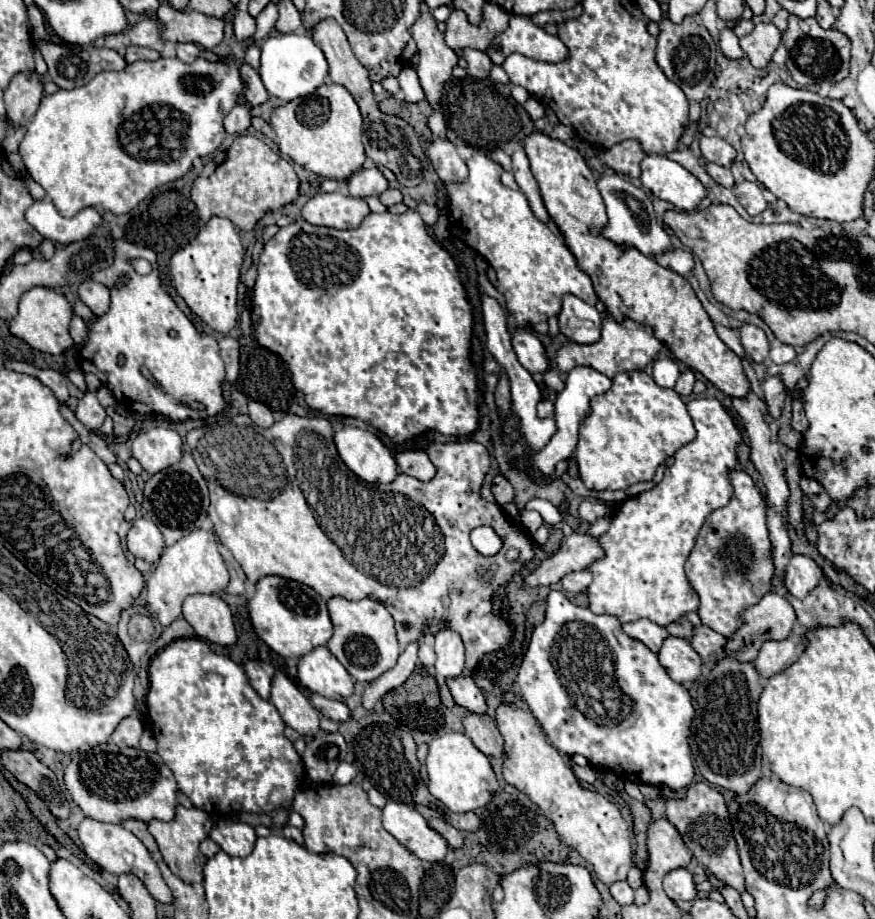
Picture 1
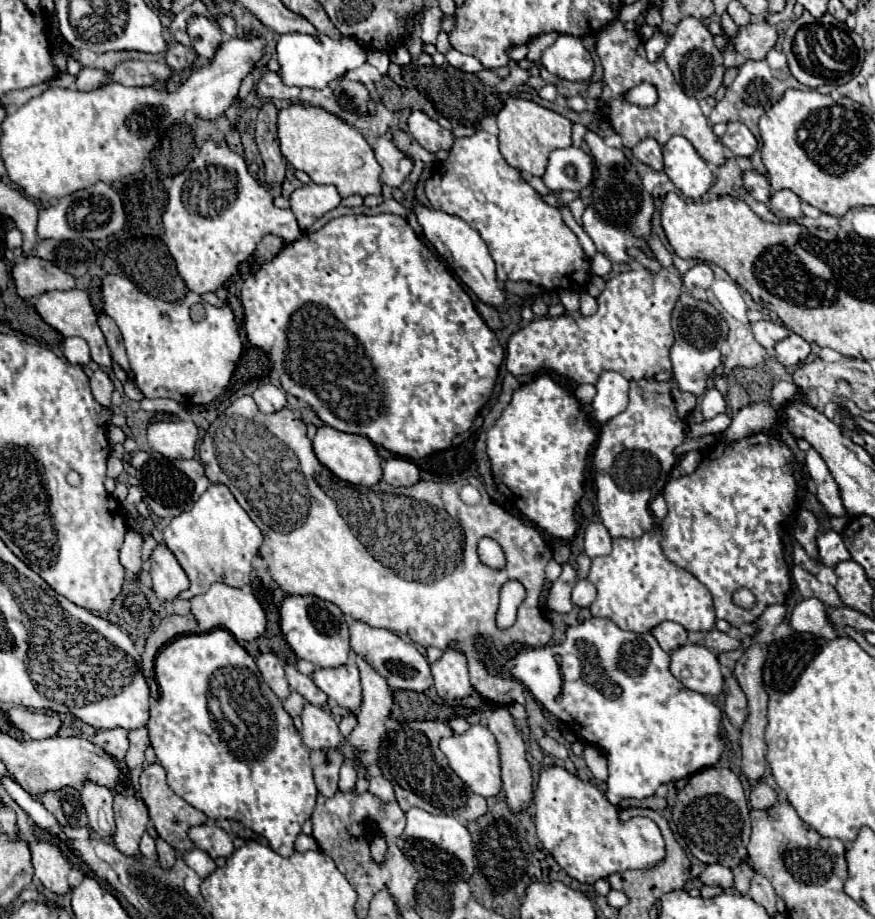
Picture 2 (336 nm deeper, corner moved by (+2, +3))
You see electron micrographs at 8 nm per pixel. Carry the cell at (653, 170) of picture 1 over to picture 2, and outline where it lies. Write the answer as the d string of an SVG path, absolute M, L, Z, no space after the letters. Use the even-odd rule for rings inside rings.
M673 136L663 144L665 174L687 196L701 198L713 184L713 172L693 144L683 136Z

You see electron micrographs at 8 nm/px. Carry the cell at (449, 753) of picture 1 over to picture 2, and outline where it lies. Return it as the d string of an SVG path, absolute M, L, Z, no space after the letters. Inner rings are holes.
M473 724L465 734L453 734L451 738L443 738L439 742L439 748L449 760L449 766L453 772L467 784L475 794L481 794L485 798L499 794L501 790L501 764L499 764L499 746L495 736L487 726Z

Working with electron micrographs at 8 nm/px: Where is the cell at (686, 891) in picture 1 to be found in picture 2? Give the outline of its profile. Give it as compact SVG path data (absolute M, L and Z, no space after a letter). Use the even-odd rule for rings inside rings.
M711 864L703 870L701 878L699 878L703 884L707 886L721 886L723 890L729 890L733 888L733 872L731 868L725 868L721 864Z

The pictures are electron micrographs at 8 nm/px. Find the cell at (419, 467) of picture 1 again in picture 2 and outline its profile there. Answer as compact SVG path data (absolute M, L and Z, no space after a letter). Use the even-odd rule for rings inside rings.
M391 458L383 464L383 482L391 484L393 488L413 486L415 482L419 482L419 470L405 458Z

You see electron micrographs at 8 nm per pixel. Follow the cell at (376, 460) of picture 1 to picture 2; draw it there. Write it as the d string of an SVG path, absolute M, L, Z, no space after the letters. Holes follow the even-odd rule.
M329 426L317 428L317 434L313 438L313 452L317 460L331 470L337 478L355 484L355 486L375 486L381 480L381 458L375 452L375 446L357 434L345 434Z

